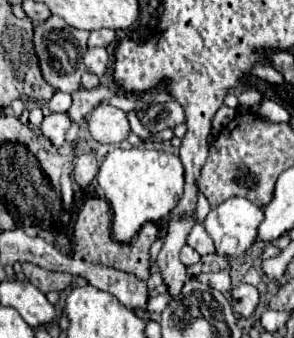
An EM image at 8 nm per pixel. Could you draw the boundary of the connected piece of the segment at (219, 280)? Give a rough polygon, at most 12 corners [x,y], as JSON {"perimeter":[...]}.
{"perimeter":[[226,270],[198,274],[196,280],[218,288],[230,290],[230,276]]}

